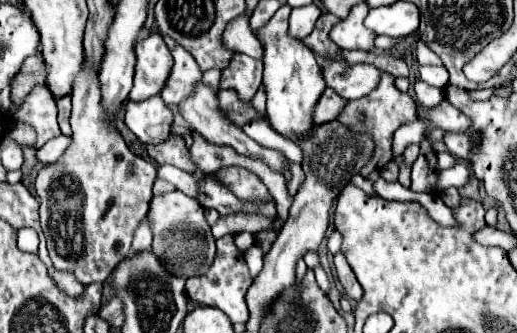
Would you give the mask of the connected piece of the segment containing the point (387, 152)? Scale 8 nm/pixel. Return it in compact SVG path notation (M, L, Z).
M381 71L381 81L379 81L379 85L377 85L369 95L361 97L361 99L355 99L355 101L349 101L349 103L345 105L345 109L341 109L341 113L337 115L337 121L339 121L339 123L349 123L349 119L355 119L357 113L363 113L365 119L367 119L367 121L363 123L363 127L361 127L361 133L371 135L371 137L373 137L373 143L375 143L373 157L369 159L369 163L365 165L365 169L361 169L361 175L369 177L373 171L383 169L383 167L391 161L391 139L393 139L393 131L395 131L399 125L417 119L419 111L417 111L415 101L413 101L409 95L401 93L401 91L395 87L395 77L393 77L391 73Z

